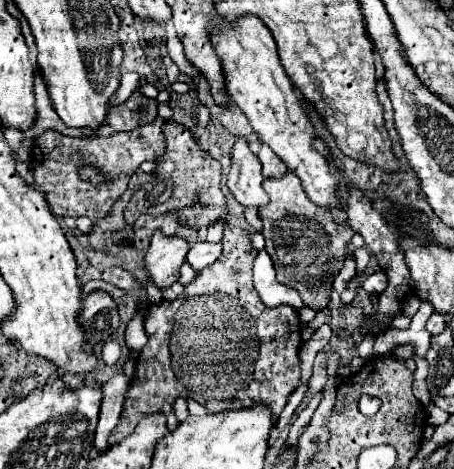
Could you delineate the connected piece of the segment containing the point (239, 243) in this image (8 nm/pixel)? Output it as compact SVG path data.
M227 223L223 233L221 243L225 249L221 257L207 269L199 271L199 275L175 301L165 301L149 309L145 317L145 333L149 341L137 357L137 369L129 389L125 391L121 419L109 435L109 445L117 445L125 435L129 435L143 415L173 413L173 401L177 397L195 399L209 413L245 409L249 405L269 405L269 409L273 409L273 423L277 423L287 397L299 385L299 315L293 307L269 309L261 303L251 279L251 267L257 251L251 247L249 231Z

